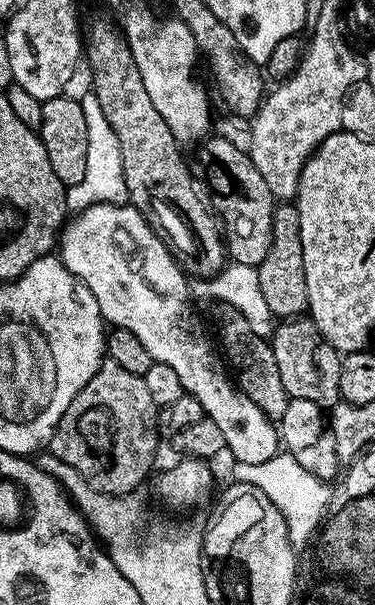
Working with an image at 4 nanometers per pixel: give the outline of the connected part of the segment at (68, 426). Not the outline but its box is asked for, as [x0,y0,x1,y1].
[48,359,160,497]

